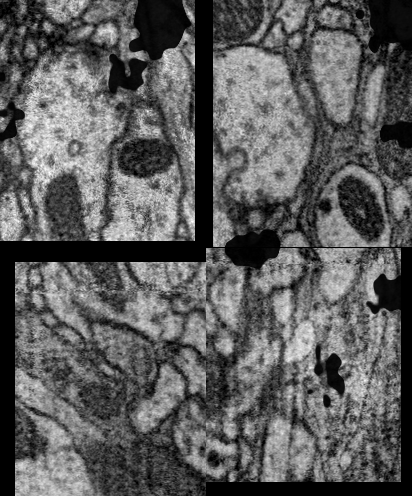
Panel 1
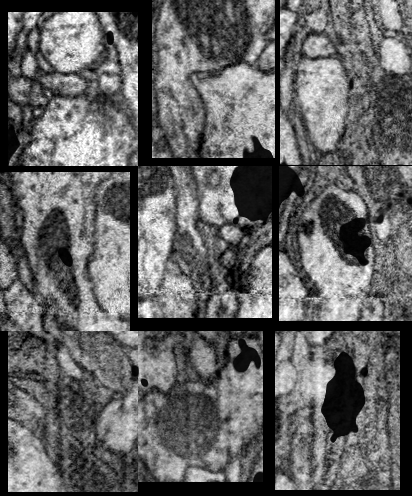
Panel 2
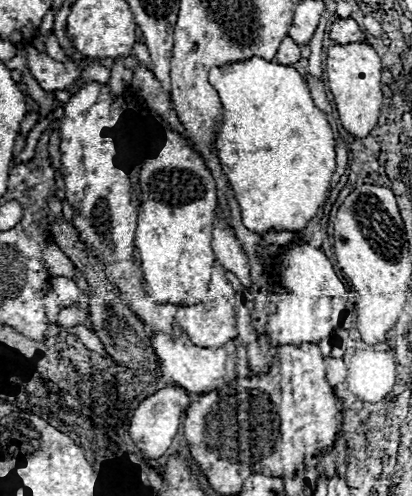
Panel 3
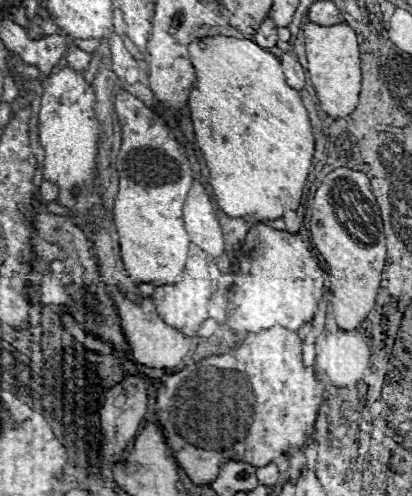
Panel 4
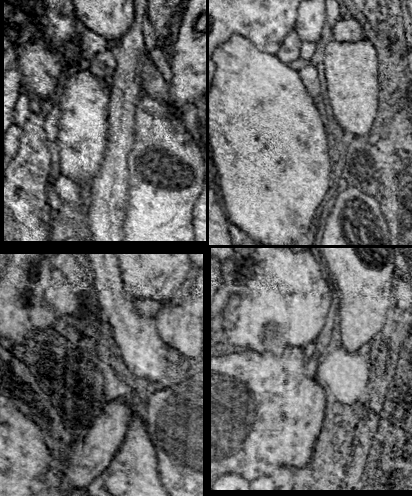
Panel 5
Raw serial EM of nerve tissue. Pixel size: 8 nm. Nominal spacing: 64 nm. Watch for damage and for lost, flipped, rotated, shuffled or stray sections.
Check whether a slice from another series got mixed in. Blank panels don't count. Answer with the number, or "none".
none

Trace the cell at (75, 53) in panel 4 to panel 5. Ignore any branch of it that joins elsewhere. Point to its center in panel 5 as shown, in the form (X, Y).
(104, 64)

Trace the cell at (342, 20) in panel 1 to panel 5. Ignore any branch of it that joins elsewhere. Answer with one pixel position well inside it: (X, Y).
(345, 30)

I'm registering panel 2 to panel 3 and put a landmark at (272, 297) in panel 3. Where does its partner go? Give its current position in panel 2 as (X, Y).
(229, 295)

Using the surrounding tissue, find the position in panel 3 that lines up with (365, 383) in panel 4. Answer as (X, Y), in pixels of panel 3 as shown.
(392, 399)

